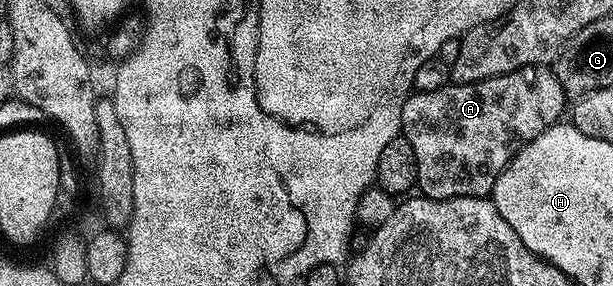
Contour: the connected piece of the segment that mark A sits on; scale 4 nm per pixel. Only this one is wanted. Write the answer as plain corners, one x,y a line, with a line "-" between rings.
547,67
518,69
500,77
490,77
472,85
454,83
441,87
441,91
412,92
401,111
401,135
409,139
413,155
417,155
417,189
429,199
444,201
454,197
490,198
493,187
507,162
521,146
527,145
541,131
560,124
568,108
569,98
554,72

